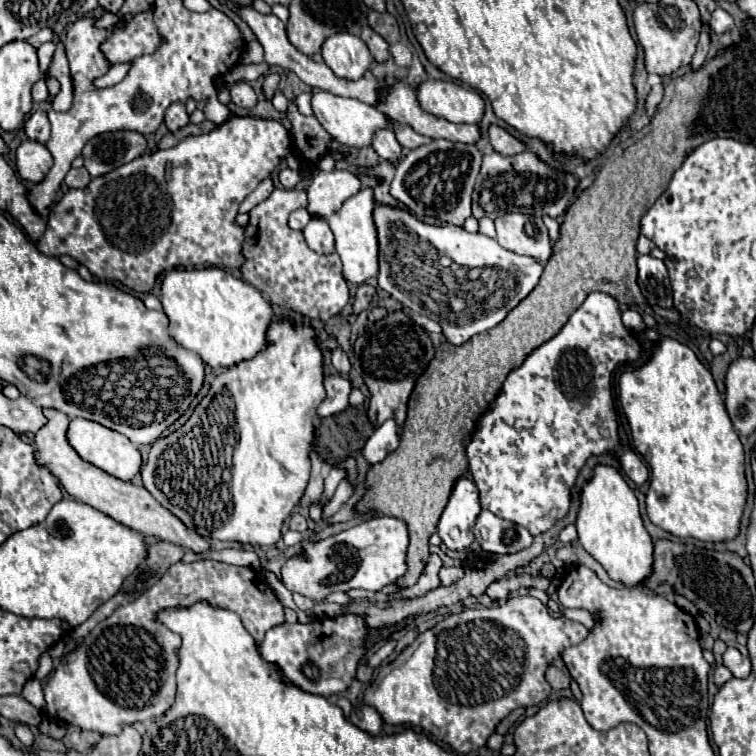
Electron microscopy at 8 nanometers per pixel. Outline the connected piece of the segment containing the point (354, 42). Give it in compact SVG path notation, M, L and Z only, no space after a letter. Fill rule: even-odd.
M339 32L323 42L323 60L335 72L335 76L345 80L359 80L373 62L367 44L349 32Z

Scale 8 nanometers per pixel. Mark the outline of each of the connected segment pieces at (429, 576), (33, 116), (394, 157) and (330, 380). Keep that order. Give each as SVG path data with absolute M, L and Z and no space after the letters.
M433 554L415 586L399 588L397 584L391 584L391 586L383 588L381 594L385 594L385 596L401 596L401 598L419 598L419 596L427 594L429 590L433 590L433 588L437 588L441 584L439 570L441 570L441 558L437 554Z
M33 110L25 120L25 132L27 132L29 140L45 144L51 138L51 124L47 120L47 112Z
M377 130L373 138L373 150L387 162L397 164L401 158L401 144L397 142L393 130Z
M327 376L325 378L325 390L327 390L327 398L321 402L317 414L319 416L331 416L331 414L339 414L349 406L349 392L351 392L351 382L343 376Z

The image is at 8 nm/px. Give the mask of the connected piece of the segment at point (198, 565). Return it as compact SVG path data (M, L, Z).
M201 560L191 564L177 562L165 572L161 580L155 582L151 590L143 592L143 596L139 596L135 602L119 606L109 618L105 618L91 630L89 634L91 640L85 640L83 644L79 644L75 650L67 654L67 660L61 660L59 668L51 672L51 676L47 678L47 684L43 686L45 716L49 720L61 720L65 724L79 726L83 730L95 730L101 734L119 734L127 724L161 716L173 704L173 698L175 698L175 672L179 666L175 650L179 648L181 640L177 634L169 632L163 624L157 624L155 616L161 608L189 606L197 600L207 600L215 606L237 612L243 620L243 626L257 640L257 644L263 640L269 628L285 622L283 604L277 600L273 588L265 580L261 580L251 568L231 566L217 560Z

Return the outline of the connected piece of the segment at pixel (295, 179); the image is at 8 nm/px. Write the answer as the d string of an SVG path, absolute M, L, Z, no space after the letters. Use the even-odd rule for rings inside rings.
M283 168L283 170L279 170L279 182L281 182L285 188L295 188L295 186L301 182L301 176L299 176L297 170Z

